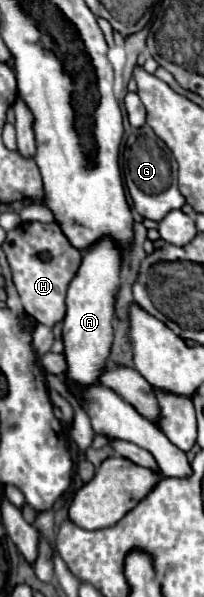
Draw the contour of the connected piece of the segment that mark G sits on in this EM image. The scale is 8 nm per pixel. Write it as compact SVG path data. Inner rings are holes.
M142 132L132 146L126 146L126 158L128 160L124 168L124 180L138 214L160 222L170 210L182 208L186 204L186 198L182 198L182 192L178 190L176 160L164 152L152 132Z

